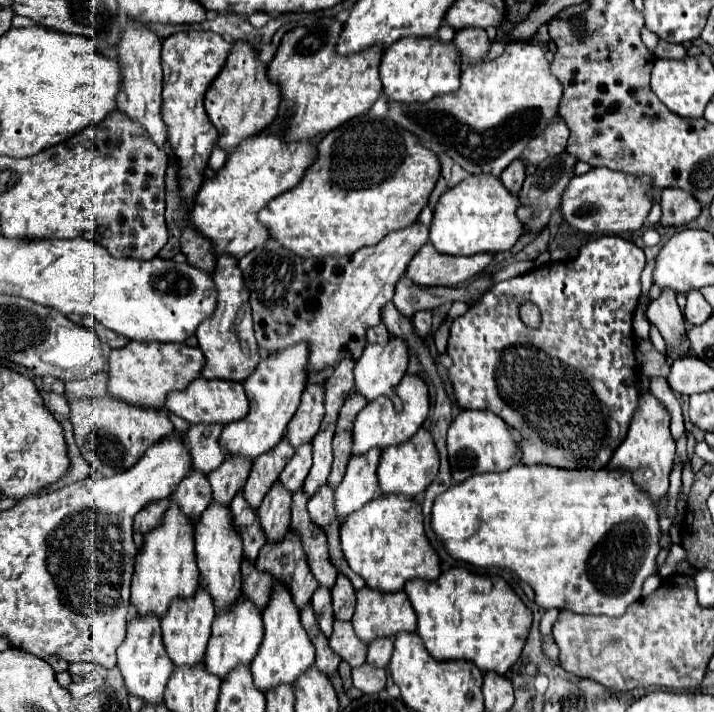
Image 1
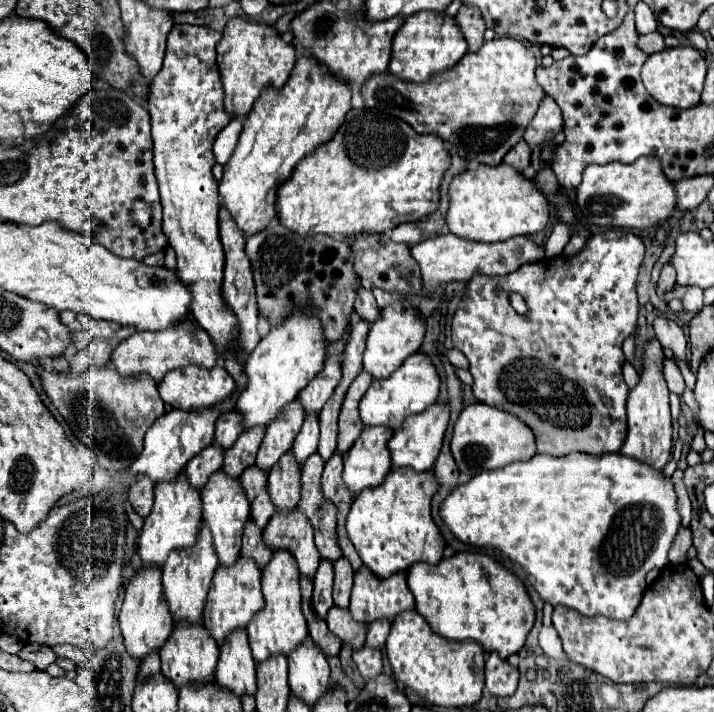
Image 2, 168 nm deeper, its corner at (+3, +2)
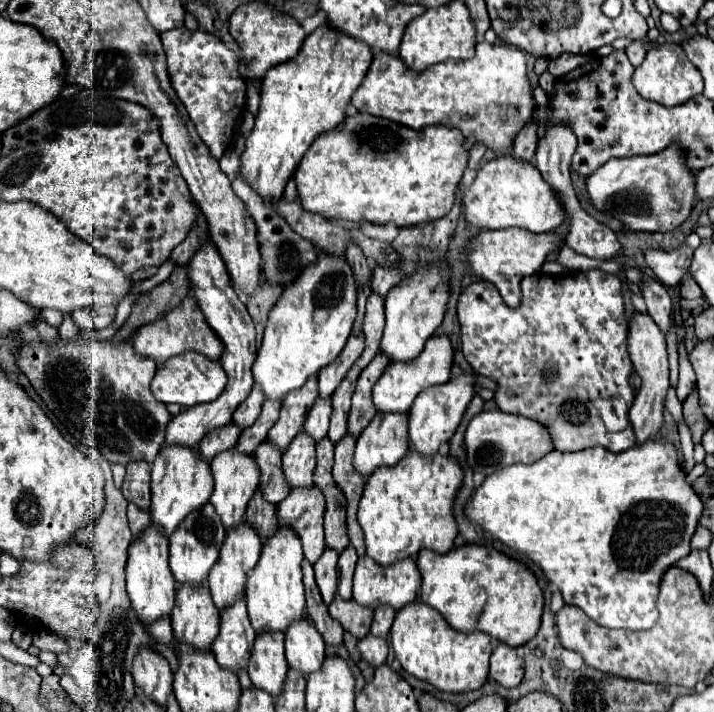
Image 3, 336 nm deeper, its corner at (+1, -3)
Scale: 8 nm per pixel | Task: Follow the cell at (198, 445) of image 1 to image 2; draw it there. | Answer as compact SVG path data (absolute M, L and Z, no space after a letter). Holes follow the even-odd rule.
M228 410L222 412L216 420L216 432L214 432L214 442L216 446L220 446L222 450L228 450L236 438L240 436L240 432L244 432L244 428L240 426L240 416L236 410Z

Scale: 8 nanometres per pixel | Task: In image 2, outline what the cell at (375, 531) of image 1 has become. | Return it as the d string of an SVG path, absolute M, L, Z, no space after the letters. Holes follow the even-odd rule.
M396 468L396 470L390 470L390 474L384 478L384 482L380 486L366 488L354 498L350 514L346 518L346 532L348 532L348 538L354 544L356 552L360 554L364 566L370 568L370 572L374 576L390 578L396 572L408 570L416 562L438 564L442 560L444 538L430 516L430 500L436 490L438 490L438 484L432 474L428 474L428 472L418 474L418 472L412 472L410 468Z

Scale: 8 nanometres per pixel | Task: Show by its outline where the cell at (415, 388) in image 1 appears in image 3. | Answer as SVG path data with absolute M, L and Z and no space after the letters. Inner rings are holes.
M434 335L426 341L424 351L406 365L388 365L378 383L374 385L374 405L382 413L408 413L414 397L430 385L440 385L450 379L454 363L454 349L448 335Z

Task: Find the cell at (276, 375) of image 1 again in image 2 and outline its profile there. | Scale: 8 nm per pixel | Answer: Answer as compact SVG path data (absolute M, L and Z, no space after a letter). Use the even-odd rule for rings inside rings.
M296 312L282 326L272 328L268 336L260 340L256 352L248 356L244 366L248 384L240 390L234 406L234 410L242 416L242 426L250 430L256 426L268 426L276 420L280 410L294 402L300 390L304 390L306 384L322 370L324 346L326 342L320 322L306 312Z

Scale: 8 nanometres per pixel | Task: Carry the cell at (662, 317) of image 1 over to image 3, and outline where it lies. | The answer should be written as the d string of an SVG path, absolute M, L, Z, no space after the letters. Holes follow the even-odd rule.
M680 243L674 251L668 251L668 253L666 251L648 251L646 263L664 285L676 287L690 267L692 253L694 249L690 249L686 243Z

